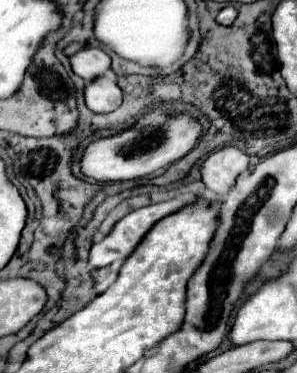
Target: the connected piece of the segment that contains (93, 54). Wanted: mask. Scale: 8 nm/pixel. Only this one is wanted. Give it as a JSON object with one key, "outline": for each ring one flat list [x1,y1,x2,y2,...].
{"outline":[[86,46,70,56,70,66,74,74,84,78,86,82,110,72,110,56,102,48]]}

